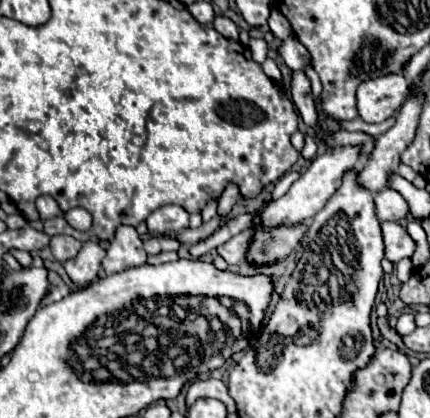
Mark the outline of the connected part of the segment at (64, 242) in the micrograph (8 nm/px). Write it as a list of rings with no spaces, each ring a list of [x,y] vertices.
[[[52,236],[50,238],[50,250],[52,250],[52,256],[58,260],[58,262],[66,262],[66,260],[70,260],[70,258],[74,258],[76,254],[78,254],[78,250],[80,250],[80,246],[82,246],[82,242],[78,242],[76,238],[72,238],[72,236]]]

